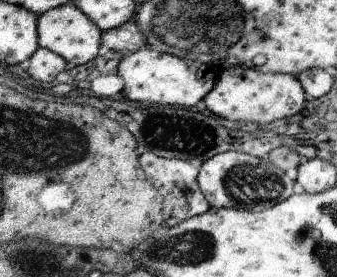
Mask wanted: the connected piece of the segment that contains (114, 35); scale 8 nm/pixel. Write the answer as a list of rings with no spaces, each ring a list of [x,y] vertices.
[[[133,19],[117,29],[102,31],[101,44],[104,50],[112,49],[124,54],[136,52],[147,46],[143,32]]]

